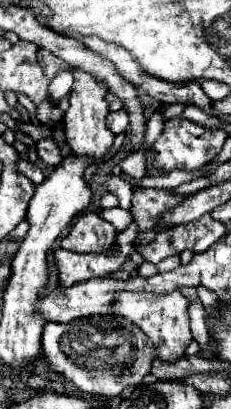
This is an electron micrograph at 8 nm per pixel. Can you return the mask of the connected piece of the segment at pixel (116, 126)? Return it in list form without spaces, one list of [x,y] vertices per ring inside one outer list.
[[[121,109],[121,111],[111,111],[109,115],[107,115],[107,127],[117,135],[117,133],[123,133],[125,129],[127,129],[127,125],[129,125],[129,115],[127,115],[127,111],[125,109]]]

